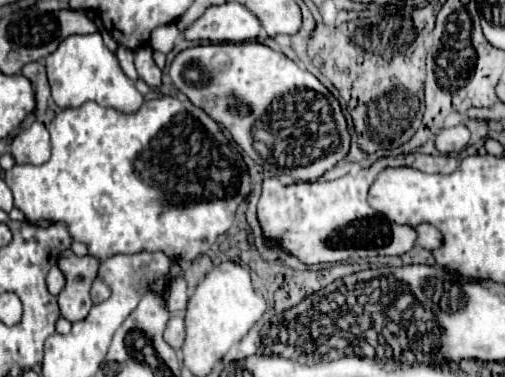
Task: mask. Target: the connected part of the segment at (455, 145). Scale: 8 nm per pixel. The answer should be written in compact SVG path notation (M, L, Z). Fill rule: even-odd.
M453 126L453 128L443 128L435 136L435 148L441 154L459 154L469 140L469 130L465 126Z

